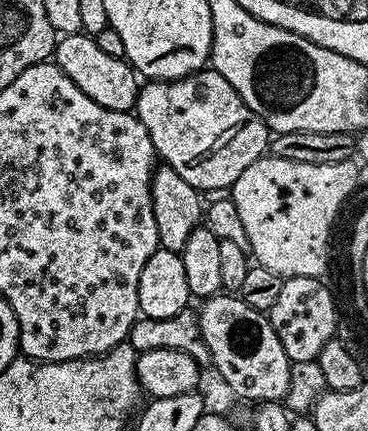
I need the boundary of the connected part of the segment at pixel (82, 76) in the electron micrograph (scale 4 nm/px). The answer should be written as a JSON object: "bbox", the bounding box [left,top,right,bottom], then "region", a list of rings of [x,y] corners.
{"bbox":[53,35,141,112],"region":[[[60,35],[55,41],[53,62],[65,74],[69,74],[69,78],[73,78],[73,82],[77,82],[77,86],[81,86],[81,90],[85,90],[85,94],[97,102],[97,106],[118,112],[131,112],[134,109],[141,87],[140,77],[126,59],[112,58],[110,54],[105,54],[105,50],[97,46],[94,36]]]}

